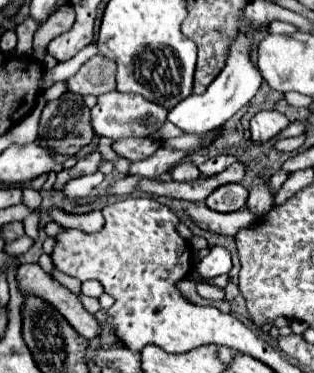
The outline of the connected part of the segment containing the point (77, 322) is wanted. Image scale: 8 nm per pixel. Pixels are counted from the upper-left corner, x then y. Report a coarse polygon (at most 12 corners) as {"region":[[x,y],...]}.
{"region":[[19,265],[23,295],[51,303],[85,339],[101,333],[79,297],[43,273]]}

